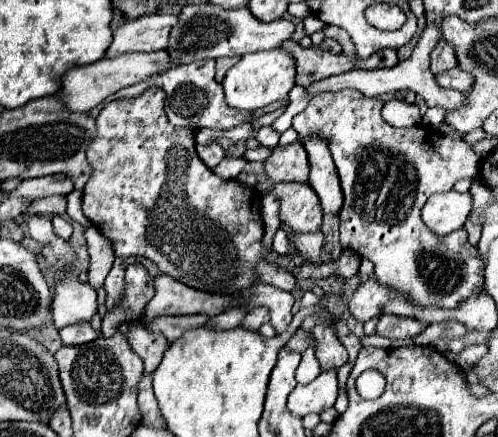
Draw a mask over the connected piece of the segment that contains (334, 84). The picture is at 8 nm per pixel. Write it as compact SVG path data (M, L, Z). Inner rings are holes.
M427 25L423 35L419 37L419 43L417 43L413 55L407 61L395 65L393 69L371 69L371 71L357 69L357 71L351 71L349 75L335 75L335 77L323 79L319 83L313 83L313 85L309 85L309 91L311 91L311 95L317 95L321 91L341 91L341 89L351 87L351 89L357 89L357 91L361 91L369 97L381 97L385 93L395 93L395 91L415 91L417 95L421 95L425 99L427 107L437 105L437 107L445 107L447 111L453 111L463 101L461 93L459 91L447 91L445 87L439 87L439 83L435 81L435 77L431 75L431 69L429 69L429 53L435 47L435 43L439 41L439 37L441 37L441 33L435 27Z

